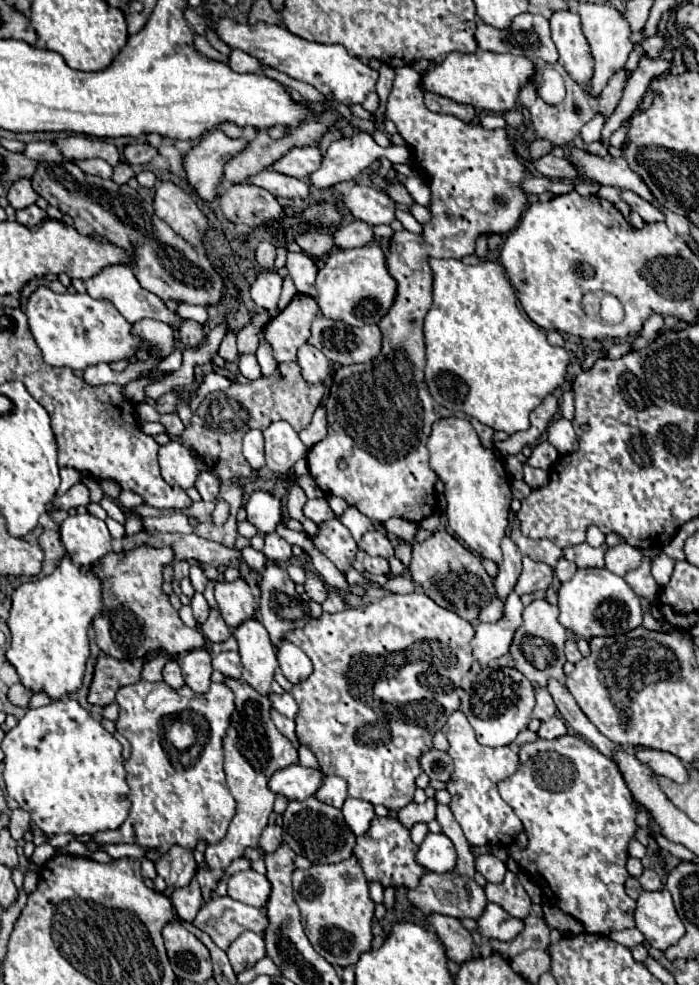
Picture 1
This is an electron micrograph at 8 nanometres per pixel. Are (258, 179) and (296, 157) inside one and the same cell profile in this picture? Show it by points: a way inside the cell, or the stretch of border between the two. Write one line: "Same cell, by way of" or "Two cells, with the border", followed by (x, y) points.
Two cells, with the border (269, 169), (274, 170), (275, 172), (280, 172), (281, 174), (286, 174), (287, 176), (293, 176), (293, 178), (299, 178), (299, 180), (306, 181)

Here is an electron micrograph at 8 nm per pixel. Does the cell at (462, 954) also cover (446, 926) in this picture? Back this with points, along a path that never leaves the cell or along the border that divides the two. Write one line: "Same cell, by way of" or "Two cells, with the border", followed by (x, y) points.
Same cell, by way of (455, 944)

